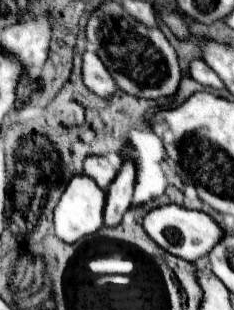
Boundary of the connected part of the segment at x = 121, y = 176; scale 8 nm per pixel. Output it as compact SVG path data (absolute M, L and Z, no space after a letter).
M125 159L117 177L107 189L107 205L105 205L105 225L115 227L119 225L123 213L131 207L135 187L135 161Z

